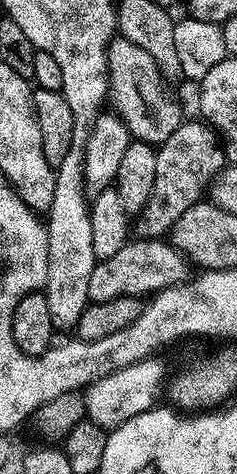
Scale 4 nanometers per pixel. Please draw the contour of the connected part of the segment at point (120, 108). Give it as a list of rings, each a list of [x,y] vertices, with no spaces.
[[[121,36],[112,38],[109,45],[107,45],[106,76],[110,109],[116,117],[124,122],[125,128],[128,129],[130,137],[134,141],[158,144],[169,140],[169,136],[173,136],[173,132],[177,132],[181,121],[179,106],[167,96],[167,92],[163,88],[165,79],[160,74],[159,66],[153,60],[153,56],[149,56],[149,52],[145,52],[145,48],[137,48],[137,44],[133,44]]]

